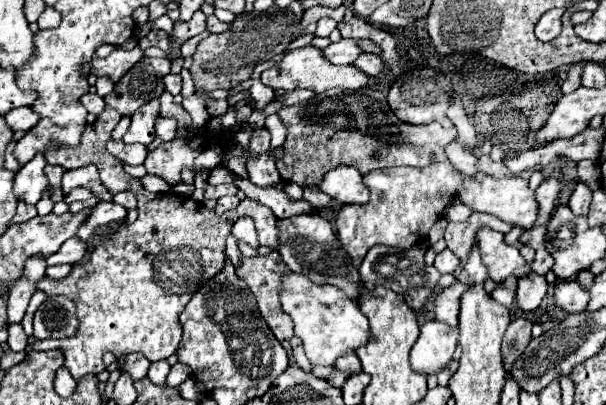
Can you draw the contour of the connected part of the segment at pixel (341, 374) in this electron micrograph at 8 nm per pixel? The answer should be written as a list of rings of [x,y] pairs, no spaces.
[[[336,367],[332,369],[332,373],[326,377],[326,381],[330,383],[330,385],[334,385],[334,387],[342,387],[344,385],[344,381],[350,377],[352,373],[350,371],[338,371]]]

